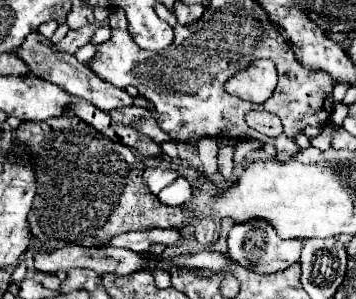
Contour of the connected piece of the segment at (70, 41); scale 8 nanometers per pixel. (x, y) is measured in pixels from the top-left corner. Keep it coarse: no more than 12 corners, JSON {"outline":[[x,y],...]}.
{"outline":[[99,24],[69,30],[57,44],[59,50],[75,54],[91,42]]}

